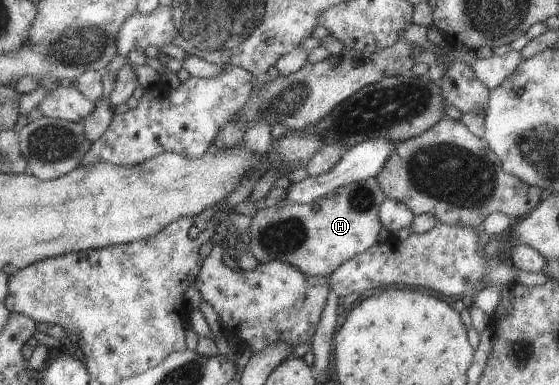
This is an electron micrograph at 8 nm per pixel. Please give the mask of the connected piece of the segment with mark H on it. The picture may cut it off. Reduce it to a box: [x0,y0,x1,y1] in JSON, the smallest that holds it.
[247,177,386,277]

